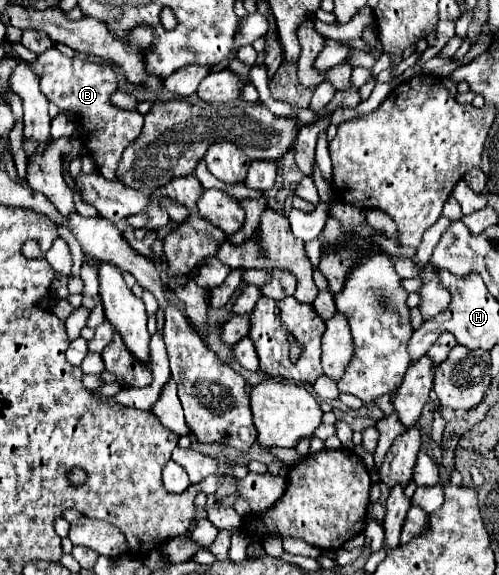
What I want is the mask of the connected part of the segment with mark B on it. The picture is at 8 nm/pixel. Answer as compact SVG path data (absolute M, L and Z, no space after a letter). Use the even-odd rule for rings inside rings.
M56 47L38 55L38 61L30 67L40 77L42 93L50 101L54 101L62 113L72 113L80 117L78 125L86 131L86 137L80 137L86 153L92 155L98 165L98 171L106 179L116 181L116 167L122 157L122 151L140 135L144 117L136 111L124 111L110 105L110 95L118 89L118 77L114 67L106 63L84 61L80 57L64 57Z

